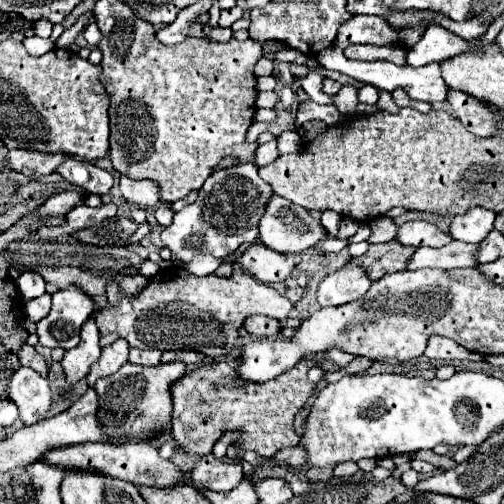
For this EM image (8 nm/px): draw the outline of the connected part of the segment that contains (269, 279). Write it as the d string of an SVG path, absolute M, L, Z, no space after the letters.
M260 242L248 246L240 256L236 256L240 268L264 284L274 284L286 280L294 268L294 258L280 254Z

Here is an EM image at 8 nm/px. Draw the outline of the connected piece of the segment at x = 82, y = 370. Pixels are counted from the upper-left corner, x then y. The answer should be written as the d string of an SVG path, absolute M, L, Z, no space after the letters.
M94 302L94 312L92 316L84 322L82 326L82 340L76 348L68 350L66 356L62 358L62 368L64 368L64 374L68 378L68 382L78 382L80 378L84 378L88 372L90 372L90 366L100 358L100 346L98 346L98 338L100 338L100 332L98 332L98 326L94 322L96 314L98 314L100 306Z

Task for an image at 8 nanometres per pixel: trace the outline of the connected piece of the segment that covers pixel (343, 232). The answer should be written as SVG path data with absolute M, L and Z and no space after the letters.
M342 218L340 220L340 238L348 238L348 236L354 236L354 232L358 230L358 222L356 220L350 220L350 218Z

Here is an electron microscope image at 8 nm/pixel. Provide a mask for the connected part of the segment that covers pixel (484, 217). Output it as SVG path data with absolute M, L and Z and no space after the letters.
M482 206L470 208L470 212L454 216L454 220L450 222L450 236L454 240L476 244L494 230L494 218L496 214L492 210L486 210Z

